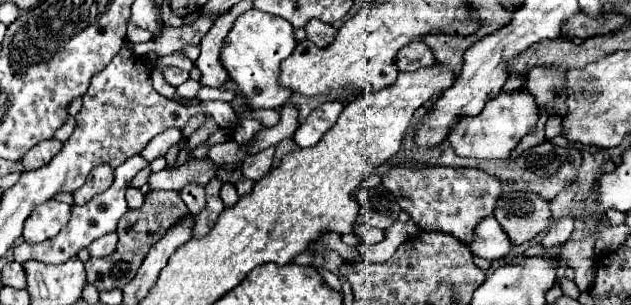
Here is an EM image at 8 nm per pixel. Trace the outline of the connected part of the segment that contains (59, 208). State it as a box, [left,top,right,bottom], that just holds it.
[23,199,71,243]

